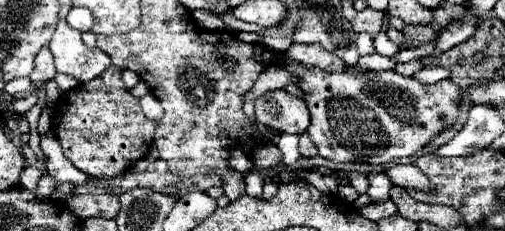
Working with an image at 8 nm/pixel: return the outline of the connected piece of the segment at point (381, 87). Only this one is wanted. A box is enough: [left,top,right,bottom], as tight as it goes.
[284,66,462,164]

